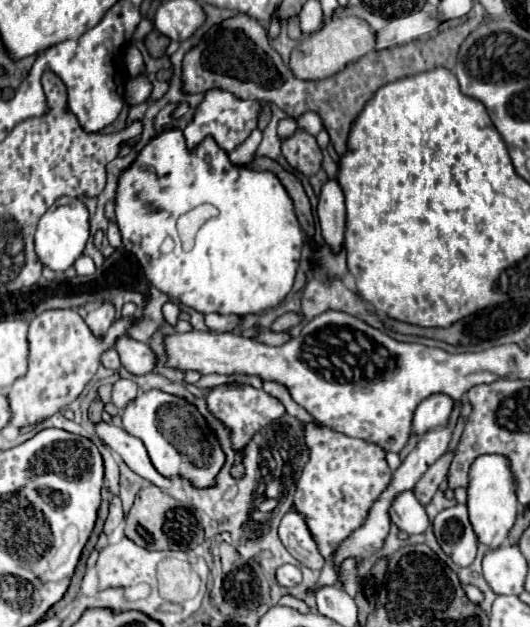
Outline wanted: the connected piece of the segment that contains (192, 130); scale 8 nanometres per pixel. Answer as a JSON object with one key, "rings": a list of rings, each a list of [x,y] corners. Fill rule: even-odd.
{"rings":[[[211,89],[205,93],[205,99],[201,101],[201,105],[197,107],[197,113],[193,117],[193,121],[185,127],[185,139],[187,139],[187,147],[189,149],[197,149],[197,145],[207,137],[213,135],[217,145],[221,149],[225,149],[227,153],[231,153],[237,145],[241,145],[249,133],[253,129],[257,129],[257,117],[259,117],[259,103],[257,101],[241,101],[235,95],[221,91],[221,89]]]}

